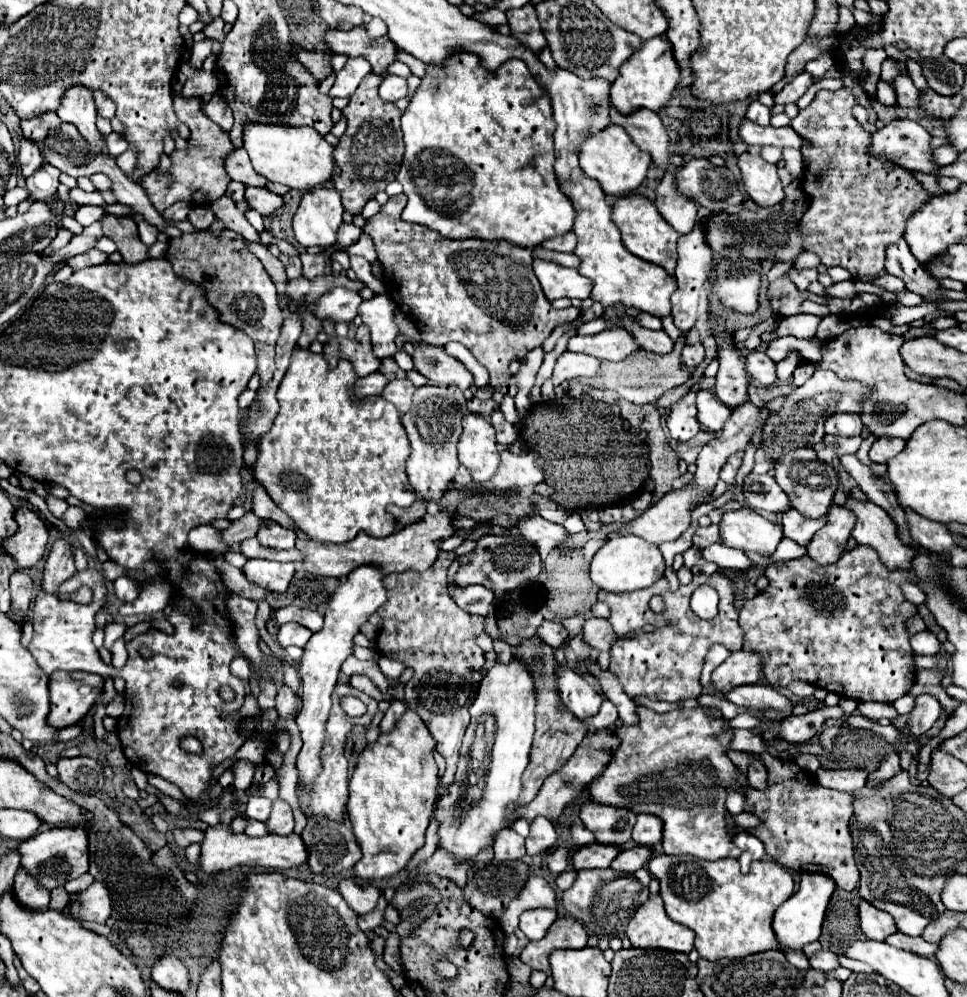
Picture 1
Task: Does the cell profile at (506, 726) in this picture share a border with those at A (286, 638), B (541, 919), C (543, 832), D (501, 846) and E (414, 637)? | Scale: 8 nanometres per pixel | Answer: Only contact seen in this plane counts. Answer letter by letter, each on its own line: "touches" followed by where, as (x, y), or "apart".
A: apart
B: apart
C: apart
D: touches (499, 830)
E: touches (463, 738)

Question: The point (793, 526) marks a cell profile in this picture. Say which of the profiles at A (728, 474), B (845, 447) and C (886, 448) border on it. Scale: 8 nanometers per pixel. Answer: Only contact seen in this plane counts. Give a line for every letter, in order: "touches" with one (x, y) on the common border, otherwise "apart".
A: apart
B: apart
C: apart

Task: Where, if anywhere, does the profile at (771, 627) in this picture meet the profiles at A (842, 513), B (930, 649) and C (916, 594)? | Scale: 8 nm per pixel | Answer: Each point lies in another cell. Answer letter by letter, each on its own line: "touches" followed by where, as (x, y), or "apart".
A: touches (824, 565)
B: touches (910, 645)
C: touches (905, 596)

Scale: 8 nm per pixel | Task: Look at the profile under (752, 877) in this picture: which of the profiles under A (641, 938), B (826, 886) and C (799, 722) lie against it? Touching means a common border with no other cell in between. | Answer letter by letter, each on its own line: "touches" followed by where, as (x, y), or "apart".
A: touches (677, 921)
B: touches (772, 920)
C: apart

